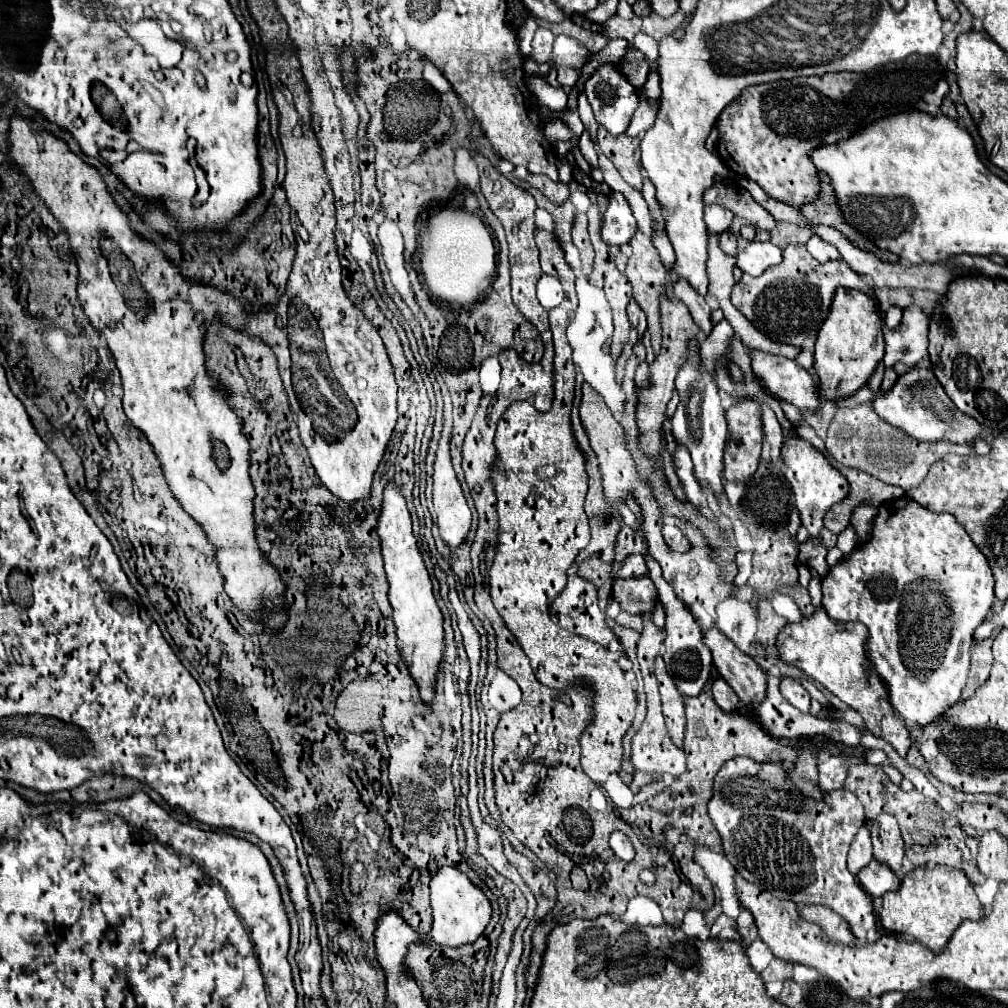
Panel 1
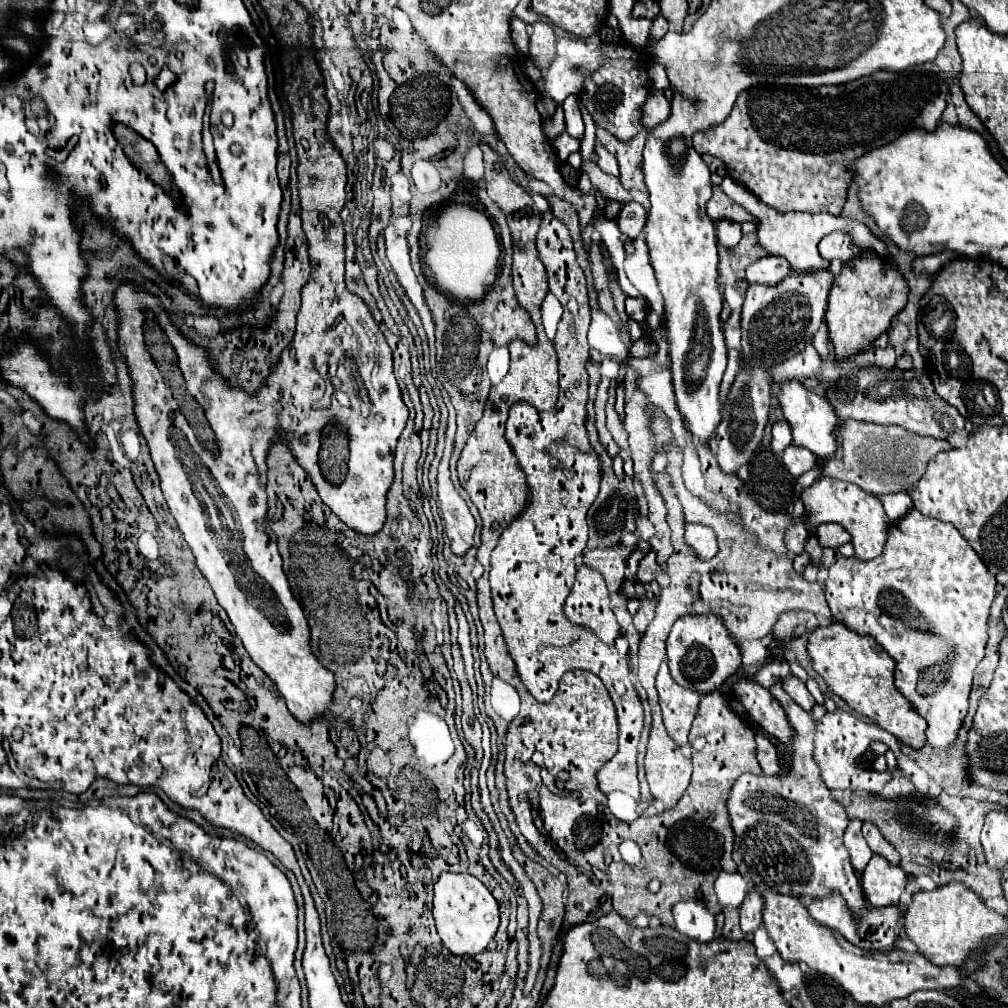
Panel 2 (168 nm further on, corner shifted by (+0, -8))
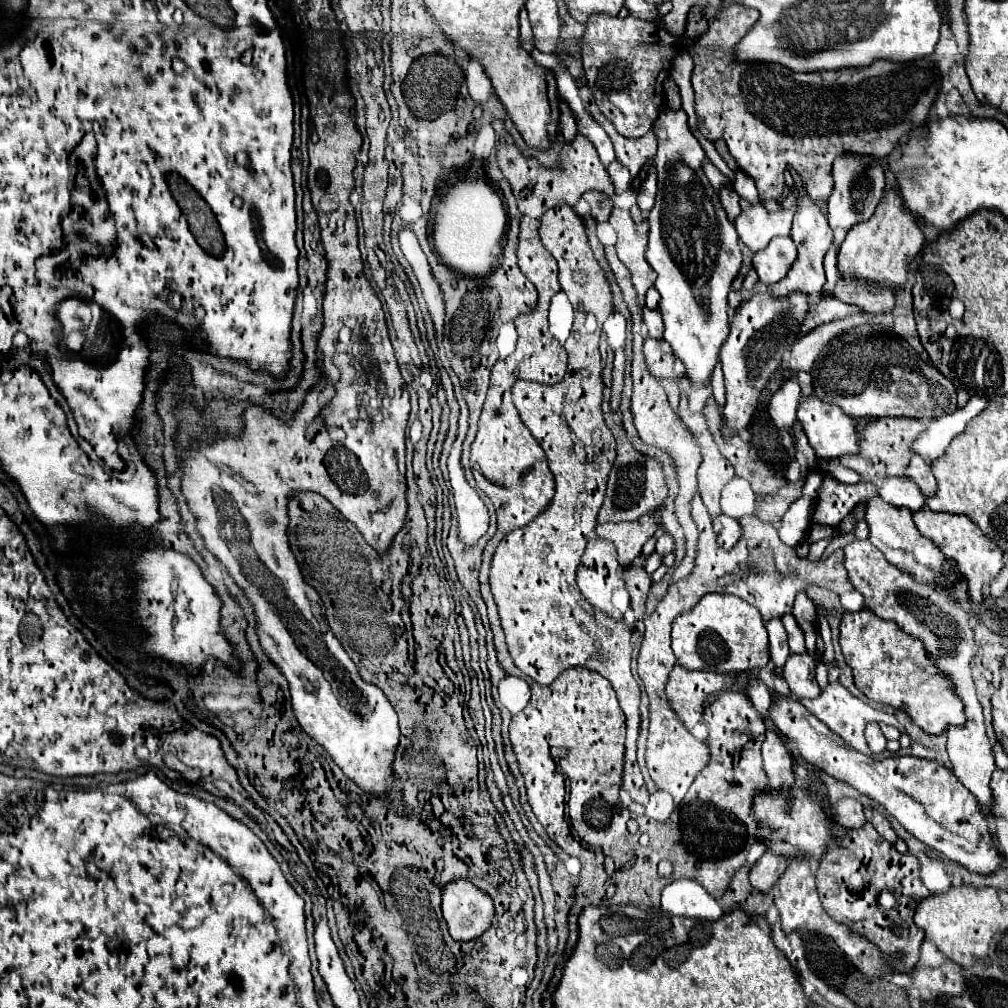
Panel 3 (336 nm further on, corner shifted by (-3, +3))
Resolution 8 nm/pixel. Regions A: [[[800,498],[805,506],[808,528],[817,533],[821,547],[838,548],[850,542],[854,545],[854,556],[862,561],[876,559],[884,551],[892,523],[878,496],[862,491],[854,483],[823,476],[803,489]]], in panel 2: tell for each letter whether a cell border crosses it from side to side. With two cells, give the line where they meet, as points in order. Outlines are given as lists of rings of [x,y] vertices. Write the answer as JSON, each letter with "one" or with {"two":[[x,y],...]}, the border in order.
{"A":{"two":[[816,532],[816,529],[823,522],[836,522],[850,535],[850,542]]}}

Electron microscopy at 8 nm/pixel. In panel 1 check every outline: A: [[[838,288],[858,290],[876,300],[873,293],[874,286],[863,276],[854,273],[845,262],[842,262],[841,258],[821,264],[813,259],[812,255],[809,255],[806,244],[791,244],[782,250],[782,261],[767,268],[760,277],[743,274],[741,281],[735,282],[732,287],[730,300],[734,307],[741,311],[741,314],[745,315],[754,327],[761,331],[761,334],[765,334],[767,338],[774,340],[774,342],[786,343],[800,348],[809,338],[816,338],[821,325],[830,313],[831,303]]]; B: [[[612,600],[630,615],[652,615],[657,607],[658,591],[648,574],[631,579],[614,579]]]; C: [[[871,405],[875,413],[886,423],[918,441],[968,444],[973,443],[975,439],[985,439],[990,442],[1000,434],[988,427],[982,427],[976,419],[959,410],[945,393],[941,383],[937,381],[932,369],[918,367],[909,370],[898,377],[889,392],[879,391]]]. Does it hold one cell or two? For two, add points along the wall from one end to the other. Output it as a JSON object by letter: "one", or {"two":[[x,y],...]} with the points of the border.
{"A":"one","B":"one","C":"one"}

